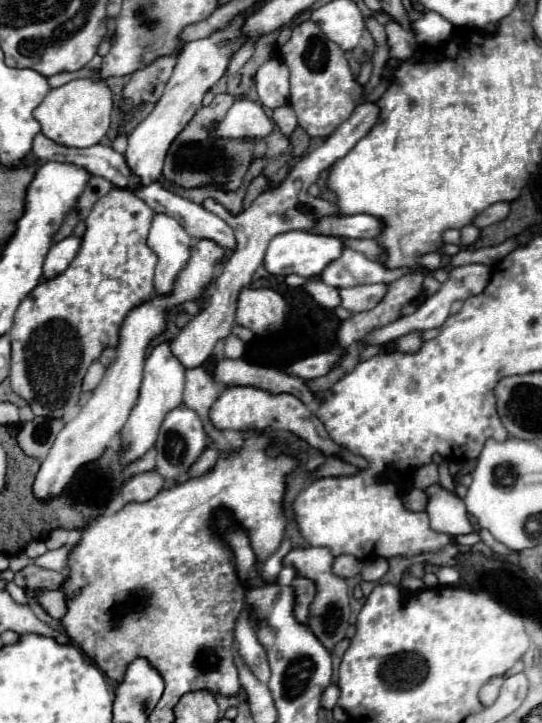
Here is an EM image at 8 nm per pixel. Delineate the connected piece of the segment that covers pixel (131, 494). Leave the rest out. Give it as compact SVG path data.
M156 470L142 472L124 484L122 498L124 502L148 502L164 488L164 484L166 480Z

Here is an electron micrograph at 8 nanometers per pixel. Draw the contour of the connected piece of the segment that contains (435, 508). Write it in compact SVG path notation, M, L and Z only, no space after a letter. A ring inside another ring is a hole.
M440 484L428 486L426 496L428 504L424 512L430 516L430 528L434 532L448 534L450 538L474 532L474 526L468 520L468 512L462 498L448 492Z

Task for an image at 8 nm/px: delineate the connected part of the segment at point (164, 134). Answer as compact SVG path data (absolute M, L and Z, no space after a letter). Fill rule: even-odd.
M238 16L236 20L232 20L232 24L226 30L220 30L220 32L212 34L210 38L190 42L190 44L186 44L186 50L180 52L178 64L174 68L174 74L172 74L162 98L156 102L154 110L146 116L146 120L142 124L138 124L138 128L128 136L128 148L124 152L124 158L126 158L126 164L132 172L132 176L138 178L136 188L144 188L144 186L160 180L162 164L164 164L164 158L166 158L166 152L168 152L172 140L180 134L180 130L184 130L184 126L190 122L190 118L196 114L196 110L200 110L204 92L208 92L224 76L230 58L244 44L244 38L240 34L244 20L246 20L246 16Z

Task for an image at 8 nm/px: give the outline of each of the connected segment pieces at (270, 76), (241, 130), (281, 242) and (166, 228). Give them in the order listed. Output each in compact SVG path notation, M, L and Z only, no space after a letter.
M278 58L268 60L256 72L256 90L262 106L278 108L288 104L288 68Z
M238 100L226 114L224 122L212 128L222 138L266 138L276 130L276 122L266 116L262 106L252 100Z
M284 232L270 240L266 256L264 256L264 268L266 272L274 276L288 276L298 274L302 278L318 276L328 262L336 260L342 254L342 240L332 236L314 236L310 232Z
M156 214L148 234L148 246L158 256L154 278L156 294L168 296L174 290L178 274L186 268L192 256L194 240L174 218L166 214Z

